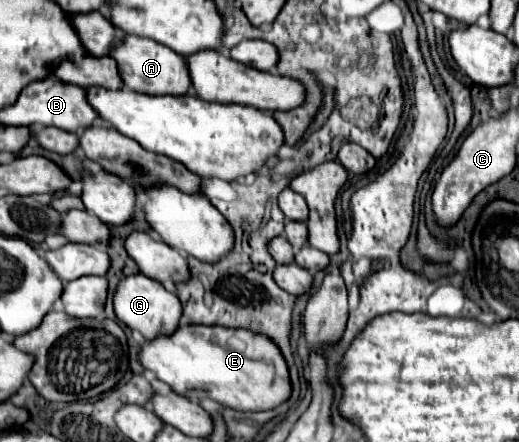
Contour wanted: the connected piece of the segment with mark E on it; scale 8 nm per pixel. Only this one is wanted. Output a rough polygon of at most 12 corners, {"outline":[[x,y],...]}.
{"outline":[[182,325],[140,363],[178,395],[270,411],[292,395],[270,337]]}

